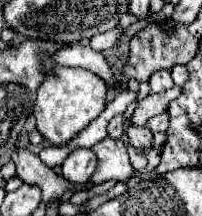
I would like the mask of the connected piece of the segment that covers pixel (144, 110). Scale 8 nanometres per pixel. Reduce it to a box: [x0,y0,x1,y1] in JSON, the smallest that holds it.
[131,87,181,127]

